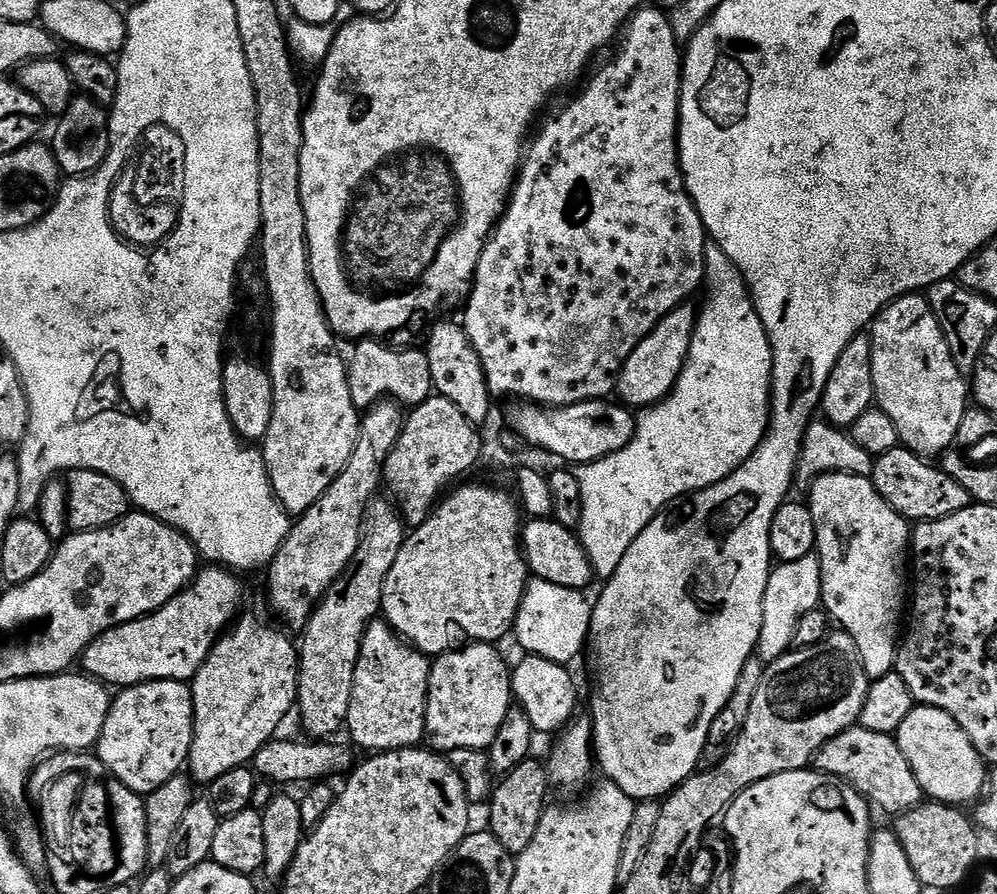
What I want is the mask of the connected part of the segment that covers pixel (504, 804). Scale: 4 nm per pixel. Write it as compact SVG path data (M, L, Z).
M536 758L523 760L514 770L510 770L493 787L492 798L487 805L488 824L490 833L511 852L514 857L522 854L526 846L530 846L534 833L538 830L538 822L542 822L542 814L549 803L550 781L548 770L543 763L539 764Z

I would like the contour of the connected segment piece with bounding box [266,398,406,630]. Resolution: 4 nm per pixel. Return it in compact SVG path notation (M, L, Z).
M384 398L367 409L360 418L358 442L354 442L350 462L346 462L342 474L330 482L326 494L322 494L322 498L318 498L318 502L314 502L314 506L310 506L310 510L306 510L288 531L286 542L282 542L278 554L266 569L268 604L276 611L281 625L289 624L284 626L296 630L308 625L313 608L354 558L368 504L377 499L384 463L402 434L405 419L405 409L395 400Z

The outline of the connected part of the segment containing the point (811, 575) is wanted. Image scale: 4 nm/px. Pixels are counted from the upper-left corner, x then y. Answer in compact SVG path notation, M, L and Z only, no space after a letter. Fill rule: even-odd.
M813 554L806 558L798 558L798 562L777 563L766 582L766 594L762 598L762 630L758 634L755 655L765 666L782 658L794 645L794 630L798 622L802 622L802 614L817 611L822 604L822 574L820 558Z

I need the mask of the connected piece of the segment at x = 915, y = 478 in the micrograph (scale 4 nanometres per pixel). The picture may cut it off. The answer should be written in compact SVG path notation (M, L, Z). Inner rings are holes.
M897 446L886 454L875 457L870 477L872 485L882 494L886 503L909 522L941 520L958 510L968 508L974 503L970 494L944 472L943 467L934 465L925 457L915 456L909 448Z

